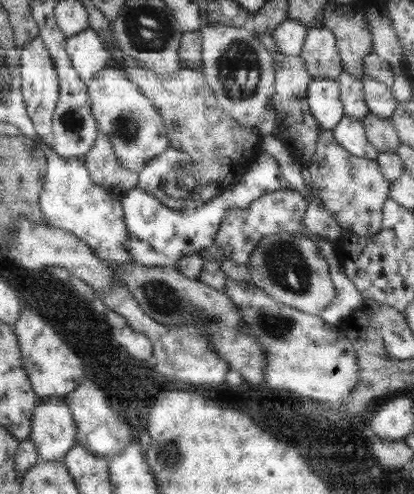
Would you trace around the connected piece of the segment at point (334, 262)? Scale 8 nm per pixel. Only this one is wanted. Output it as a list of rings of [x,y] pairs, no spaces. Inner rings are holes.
[[[318,236],[316,243],[329,264],[329,273],[336,291],[334,300],[320,312],[319,317],[338,326],[346,317],[352,316],[364,300],[356,286],[346,276],[333,242],[325,236]]]

